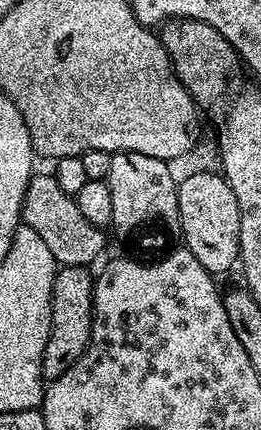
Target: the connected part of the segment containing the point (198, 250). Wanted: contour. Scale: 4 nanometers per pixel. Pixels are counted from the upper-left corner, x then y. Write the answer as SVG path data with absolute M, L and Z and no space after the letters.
M196 170L185 178L179 179L178 216L179 233L184 233L183 245L213 276L221 276L233 265L237 265L240 256L240 213L238 199L230 188L223 173L211 174L208 170Z

